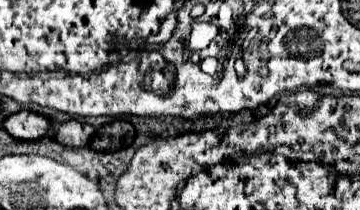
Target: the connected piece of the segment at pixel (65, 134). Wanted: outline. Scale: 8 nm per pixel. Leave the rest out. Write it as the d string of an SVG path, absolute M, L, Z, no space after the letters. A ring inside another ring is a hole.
M68 120L68 122L62 122L58 126L56 140L60 144L64 144L64 146L70 146L70 148L82 148L82 146L88 146L94 132L96 132L96 128L86 124L86 122Z

